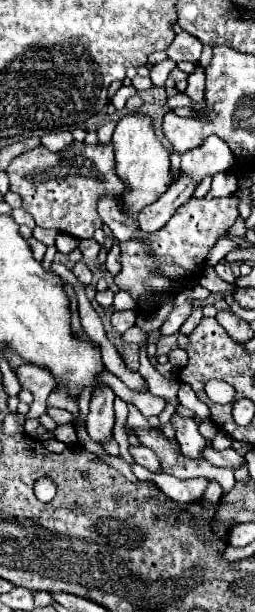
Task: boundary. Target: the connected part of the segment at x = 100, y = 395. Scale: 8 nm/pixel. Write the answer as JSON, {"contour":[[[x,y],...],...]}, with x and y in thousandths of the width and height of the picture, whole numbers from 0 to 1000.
{"contour":[[[396,629],[388,639],[365,642],[357,675],[341,681],[333,701],[349,714],[373,717],[380,724],[443,717],[443,688],[451,688],[443,652],[451,652],[451,642],[427,636],[427,629]]]}

